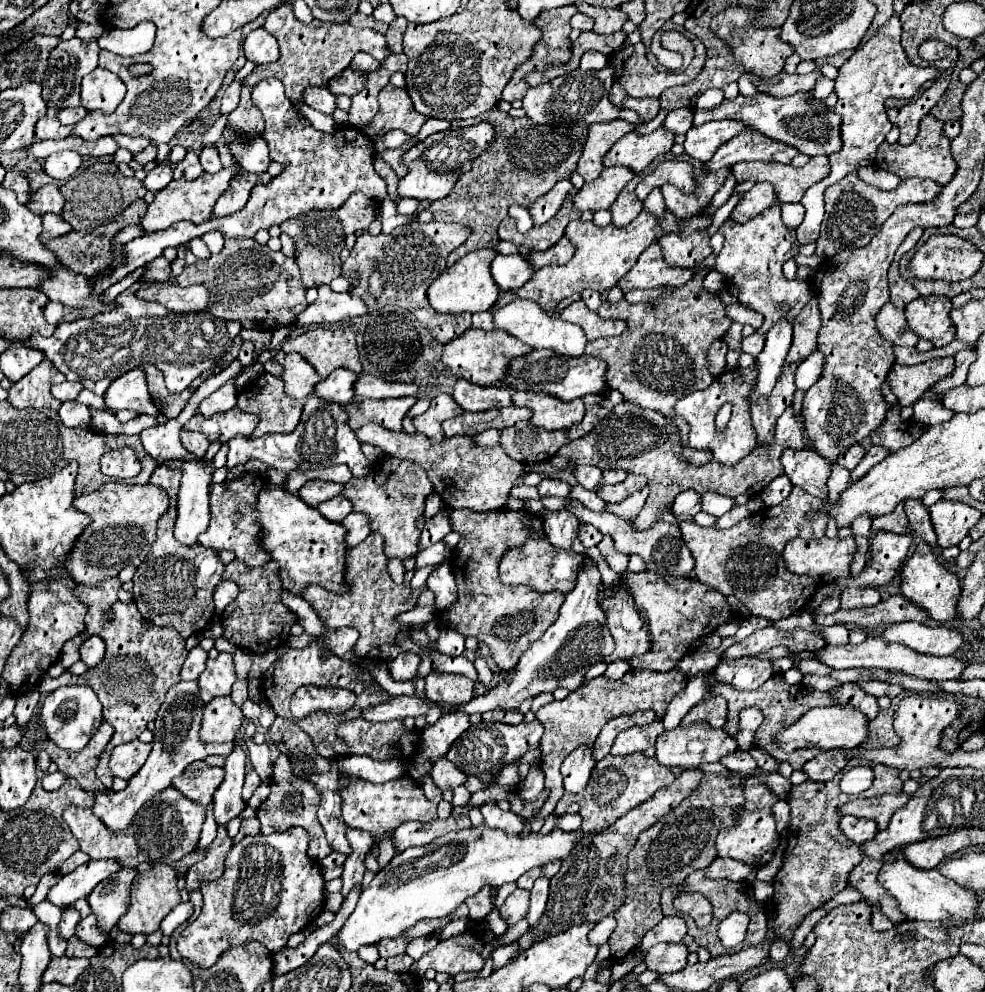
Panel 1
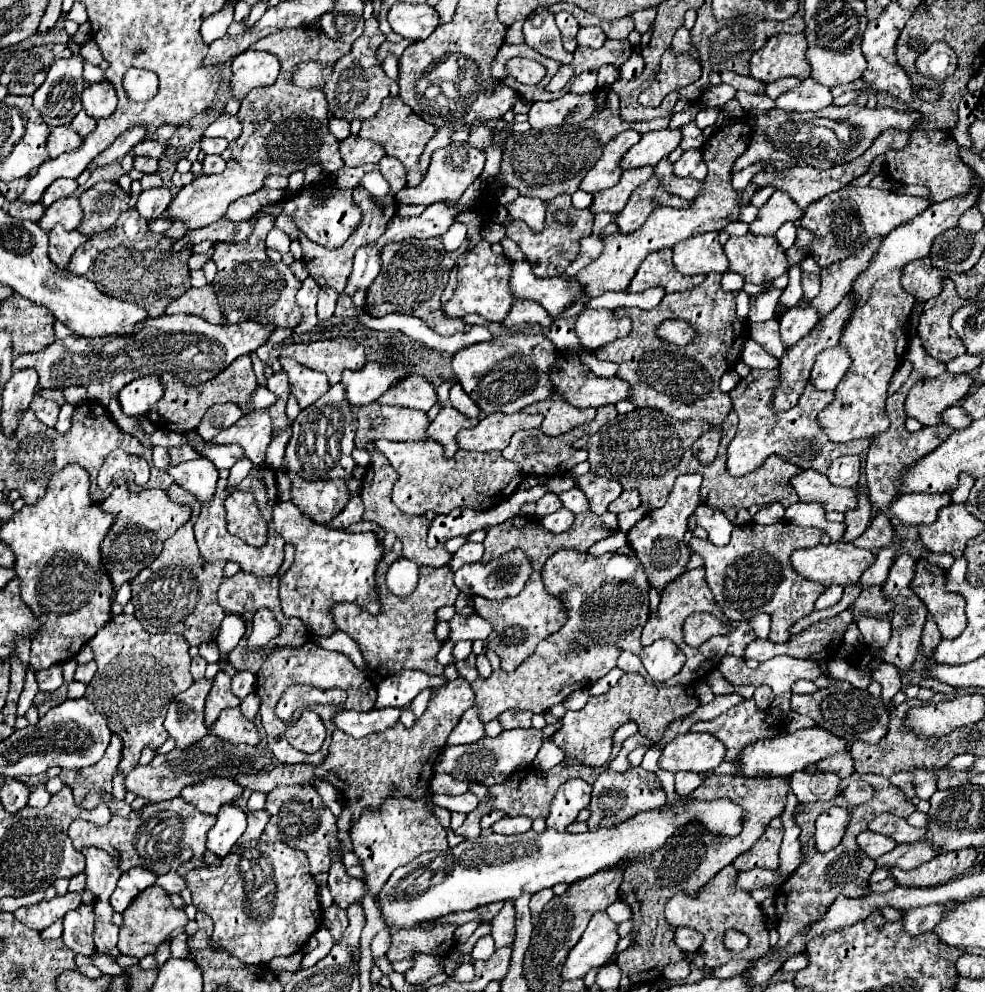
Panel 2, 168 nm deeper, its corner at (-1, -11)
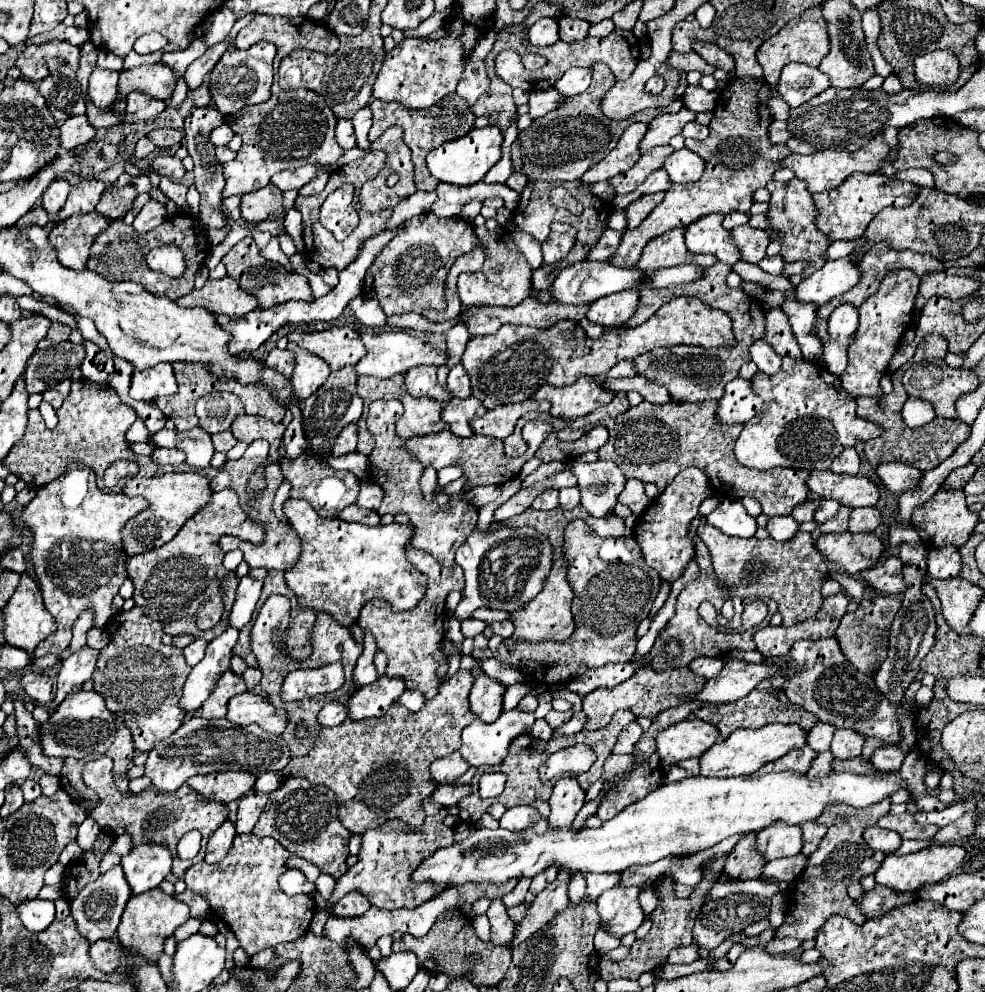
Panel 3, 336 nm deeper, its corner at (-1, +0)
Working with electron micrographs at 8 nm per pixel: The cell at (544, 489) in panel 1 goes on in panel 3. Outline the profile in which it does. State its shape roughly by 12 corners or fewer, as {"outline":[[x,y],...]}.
{"outline":[[545,490],[531,508],[553,510],[559,506],[557,490]]}

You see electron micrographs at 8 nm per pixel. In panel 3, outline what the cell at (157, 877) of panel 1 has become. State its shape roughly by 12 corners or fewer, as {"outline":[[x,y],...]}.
{"outline":[[159,888],[133,896],[119,944],[157,964],[189,906]]}

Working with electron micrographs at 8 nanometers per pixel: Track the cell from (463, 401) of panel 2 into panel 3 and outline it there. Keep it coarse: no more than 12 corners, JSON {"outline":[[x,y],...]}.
{"outline":[[455,364],[447,386],[457,398],[469,398],[469,374]]}

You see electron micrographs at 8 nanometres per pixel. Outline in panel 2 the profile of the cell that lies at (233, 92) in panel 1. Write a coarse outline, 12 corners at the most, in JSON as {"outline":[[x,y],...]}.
{"outline":[[221,113],[207,129],[205,137],[237,139],[241,121]]}

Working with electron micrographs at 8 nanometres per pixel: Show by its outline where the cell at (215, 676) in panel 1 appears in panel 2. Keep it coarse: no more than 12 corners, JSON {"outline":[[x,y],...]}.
{"outline":[[219,671],[205,699],[205,725],[241,701],[229,689],[231,677]]}

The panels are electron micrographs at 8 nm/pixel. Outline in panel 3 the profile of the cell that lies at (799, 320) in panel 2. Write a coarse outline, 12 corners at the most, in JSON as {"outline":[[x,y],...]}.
{"outline":[[827,260],[797,286],[801,302],[821,306],[851,290],[859,262]]}

